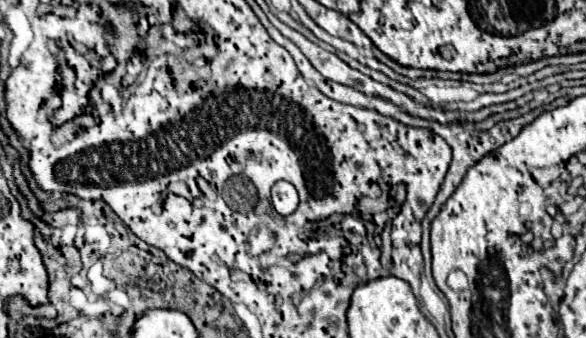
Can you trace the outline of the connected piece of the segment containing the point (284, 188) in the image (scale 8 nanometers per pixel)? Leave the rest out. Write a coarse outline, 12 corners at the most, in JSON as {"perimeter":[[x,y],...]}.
{"perimeter":[[288,181],[272,187],[272,205],[280,215],[298,207],[298,193]]}

